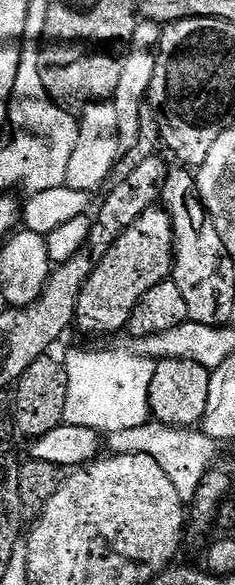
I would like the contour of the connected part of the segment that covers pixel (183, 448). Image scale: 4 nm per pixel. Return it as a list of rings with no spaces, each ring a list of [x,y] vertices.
[[[150,420],[139,428],[127,428],[108,435],[107,446],[113,454],[150,454],[167,472],[167,476],[175,484],[182,502],[192,503],[200,482],[218,457],[219,443],[209,438],[197,428],[182,428],[179,426],[163,426],[156,420]]]

